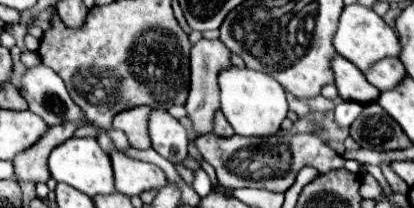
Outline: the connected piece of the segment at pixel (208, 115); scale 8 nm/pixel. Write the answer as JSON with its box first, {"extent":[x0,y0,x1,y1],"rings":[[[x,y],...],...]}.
{"extent":[184,39,232,137],"rings":[[[202,39],[192,47],[192,51],[190,51],[190,91],[188,91],[188,101],[184,107],[188,111],[188,119],[192,121],[198,137],[214,133],[214,115],[220,111],[218,75],[224,67],[232,67],[230,51],[218,39],[216,41]]]}

